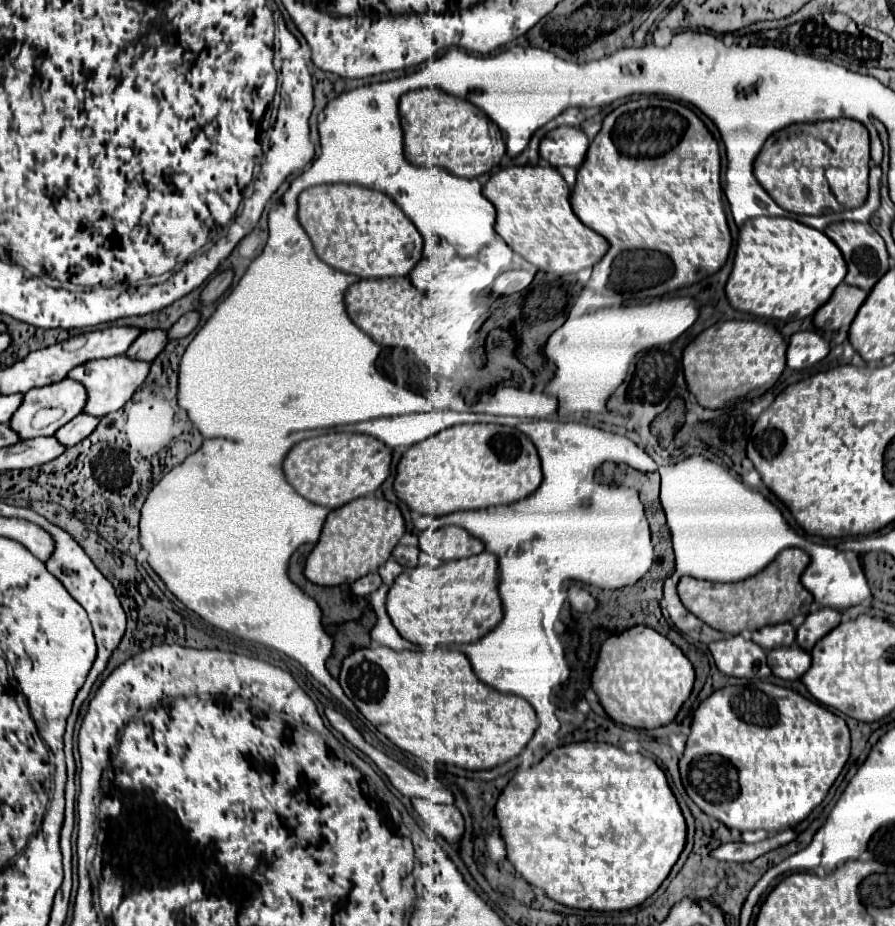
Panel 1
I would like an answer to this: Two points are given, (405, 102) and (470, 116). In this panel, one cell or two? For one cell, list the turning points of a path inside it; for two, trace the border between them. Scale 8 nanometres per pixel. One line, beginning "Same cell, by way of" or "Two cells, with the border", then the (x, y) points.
Same cell, by way of (446, 99), (471, 115)

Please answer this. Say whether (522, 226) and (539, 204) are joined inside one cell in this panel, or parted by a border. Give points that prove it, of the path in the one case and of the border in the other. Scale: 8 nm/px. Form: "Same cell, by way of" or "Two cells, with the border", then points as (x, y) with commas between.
Same cell, by way of (526, 217)

